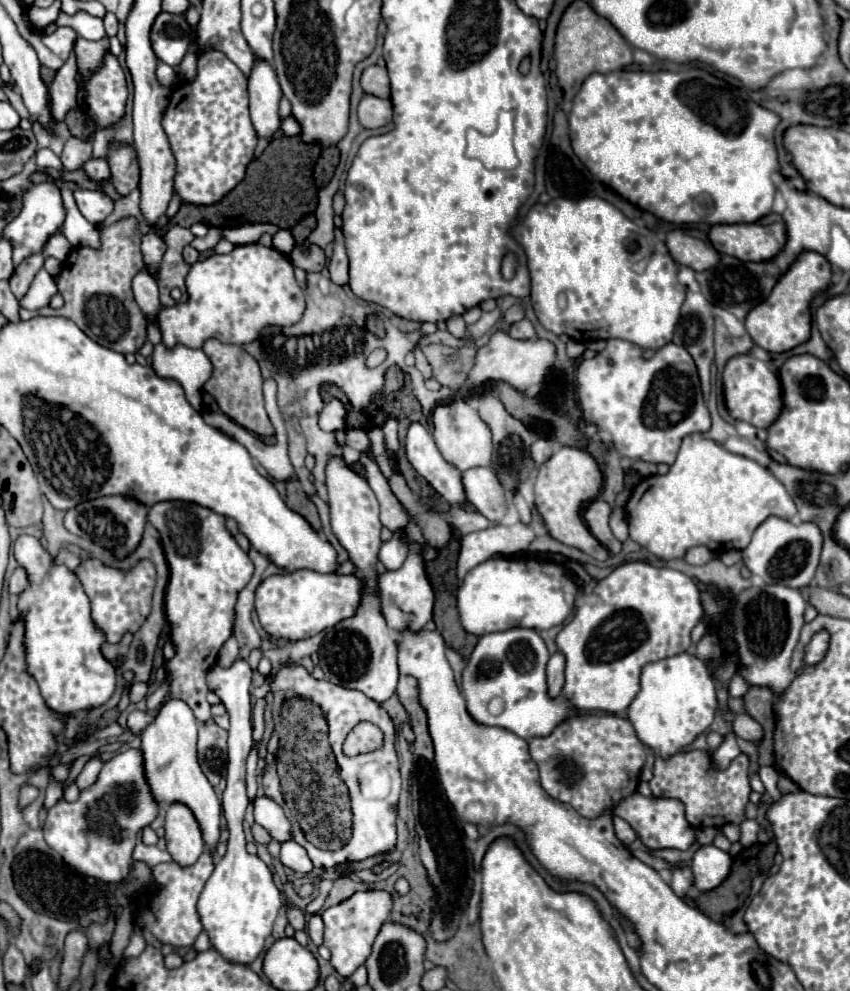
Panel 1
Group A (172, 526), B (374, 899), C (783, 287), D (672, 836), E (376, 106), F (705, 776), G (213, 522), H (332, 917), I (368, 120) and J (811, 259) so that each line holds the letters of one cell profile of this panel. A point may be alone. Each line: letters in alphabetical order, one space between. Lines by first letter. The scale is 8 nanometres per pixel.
A G
B H
C J
D
E I
F

